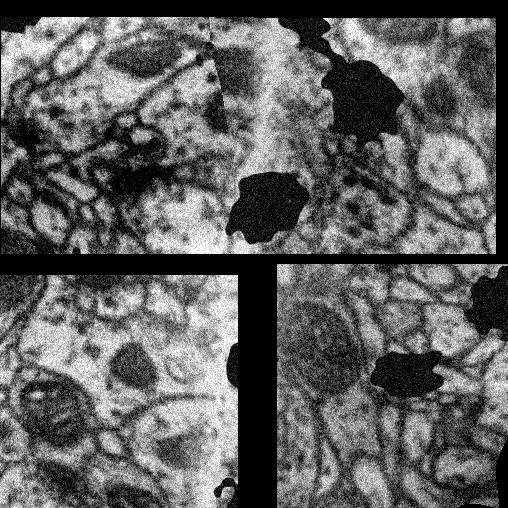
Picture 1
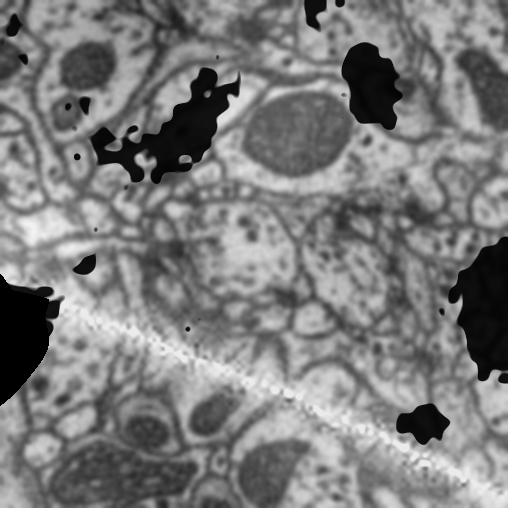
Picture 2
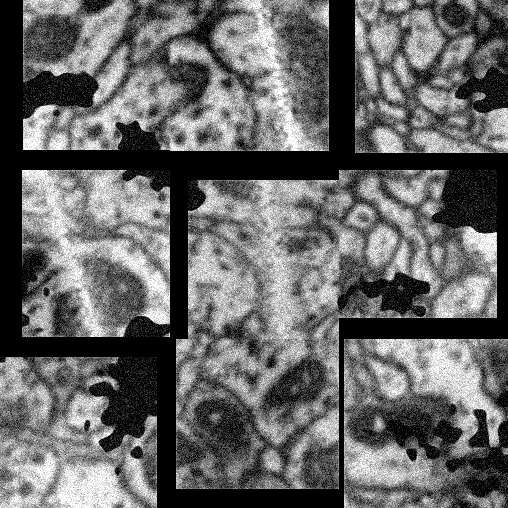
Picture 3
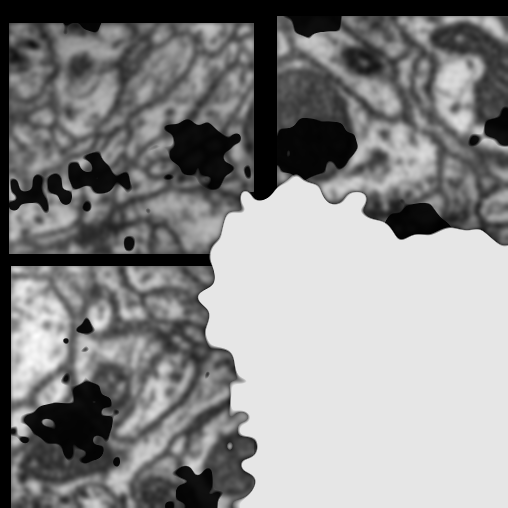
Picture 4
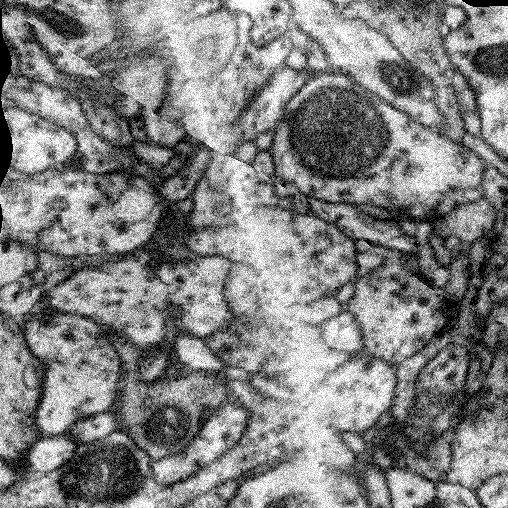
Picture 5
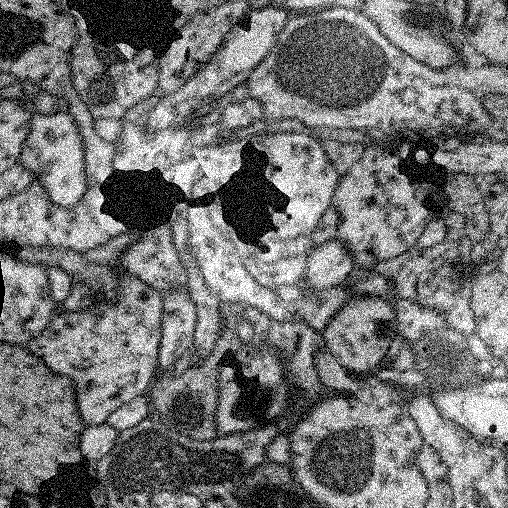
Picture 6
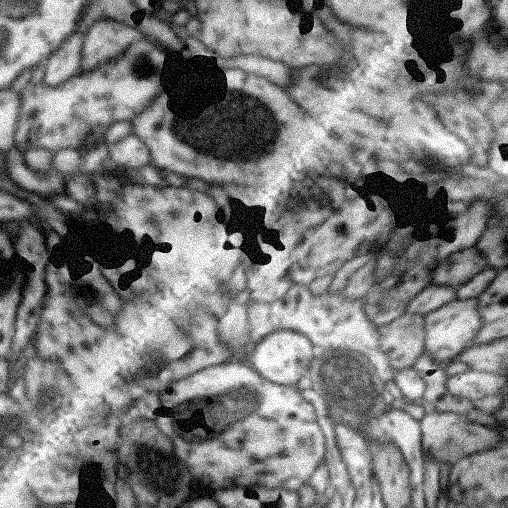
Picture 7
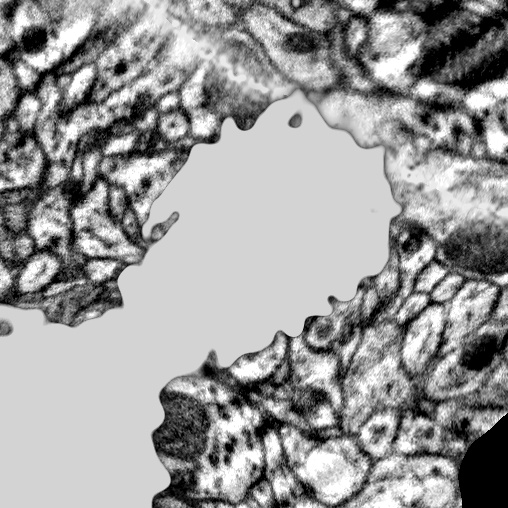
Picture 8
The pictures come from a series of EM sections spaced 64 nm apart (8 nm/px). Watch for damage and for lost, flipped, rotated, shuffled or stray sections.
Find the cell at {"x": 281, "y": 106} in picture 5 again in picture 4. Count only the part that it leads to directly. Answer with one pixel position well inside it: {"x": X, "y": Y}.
{"x": 226, "y": 95}

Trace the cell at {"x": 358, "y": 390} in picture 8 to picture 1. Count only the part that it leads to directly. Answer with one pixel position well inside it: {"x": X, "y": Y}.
{"x": 402, "y": 317}

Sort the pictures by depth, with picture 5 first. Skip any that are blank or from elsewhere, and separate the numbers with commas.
5, 4, 8, 6, 2, 7, 3, 1

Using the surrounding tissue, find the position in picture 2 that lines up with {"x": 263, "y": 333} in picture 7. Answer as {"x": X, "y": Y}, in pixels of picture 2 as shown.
{"x": 305, "y": 368}

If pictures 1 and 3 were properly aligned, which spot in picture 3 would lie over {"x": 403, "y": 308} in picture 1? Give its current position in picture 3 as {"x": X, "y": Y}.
{"x": 388, "y": 20}

